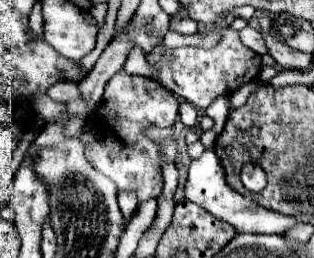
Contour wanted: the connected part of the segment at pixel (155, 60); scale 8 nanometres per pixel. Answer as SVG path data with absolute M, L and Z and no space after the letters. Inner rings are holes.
M231 28L223 32L221 42L213 50L201 50L201 48L177 48L167 50L163 44L157 44L155 50L145 54L149 66L157 72L157 82L173 92L175 96L181 96L183 100L191 102L195 108L205 110L217 96L235 92L245 82L251 82L259 76L261 68L261 56L249 50L241 44L239 34Z

